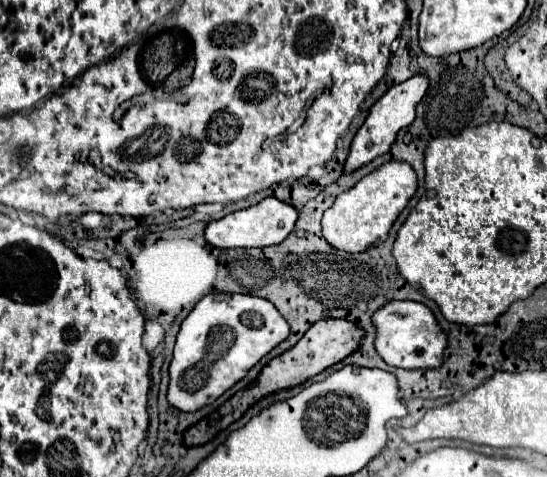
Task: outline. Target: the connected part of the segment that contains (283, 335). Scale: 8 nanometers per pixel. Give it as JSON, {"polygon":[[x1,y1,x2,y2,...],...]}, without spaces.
{"polygon":[[208,294,184,318,170,364,168,402,182,412,196,412,212,404,270,350,290,336,290,326,264,298,248,294]]}

